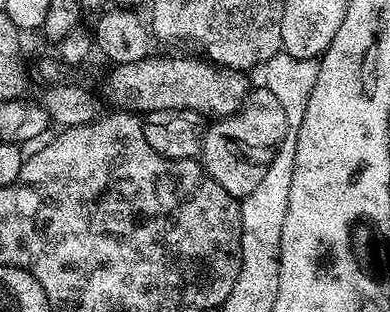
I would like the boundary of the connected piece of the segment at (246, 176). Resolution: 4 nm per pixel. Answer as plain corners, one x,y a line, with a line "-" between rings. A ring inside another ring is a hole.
262,85
248,91
247,100
240,111
225,115
222,119
214,120
204,133
203,148
201,152
201,165
231,194
231,198
242,201
253,189
257,189
261,177
269,169
277,149
284,146
289,128
285,121
285,113
277,97
269,93
269,89

